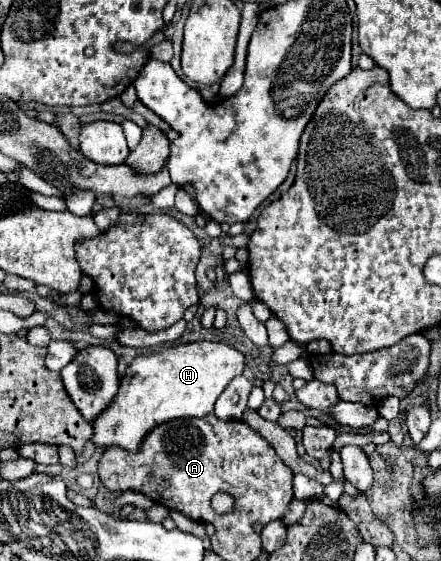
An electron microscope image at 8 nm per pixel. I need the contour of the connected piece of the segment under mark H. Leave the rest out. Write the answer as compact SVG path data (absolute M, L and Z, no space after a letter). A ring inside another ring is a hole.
M193 342L193 344L179 344L173 348L165 348L151 356L137 356L125 370L119 390L111 404L93 418L93 444L97 448L119 446L129 452L137 452L143 438L159 424L175 420L175 418L201 418L213 410L215 400L225 390L225 386L235 378L241 376L245 368L245 356L229 344L221 342Z

